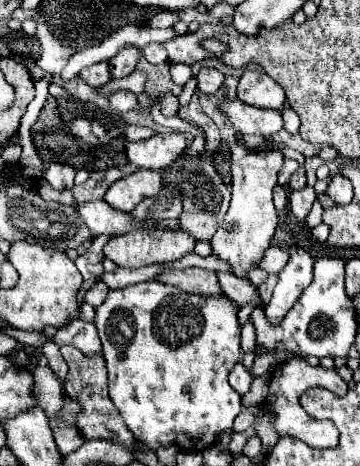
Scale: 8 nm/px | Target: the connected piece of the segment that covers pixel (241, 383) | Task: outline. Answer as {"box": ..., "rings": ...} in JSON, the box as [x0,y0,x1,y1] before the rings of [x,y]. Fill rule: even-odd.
{"box":[229,364,253,396],"rings":[[[237,364],[237,366],[231,370],[231,374],[229,374],[229,384],[231,384],[231,388],[233,388],[235,392],[239,392],[241,396],[249,392],[251,380],[253,380],[253,376],[245,370],[243,364]]]}

